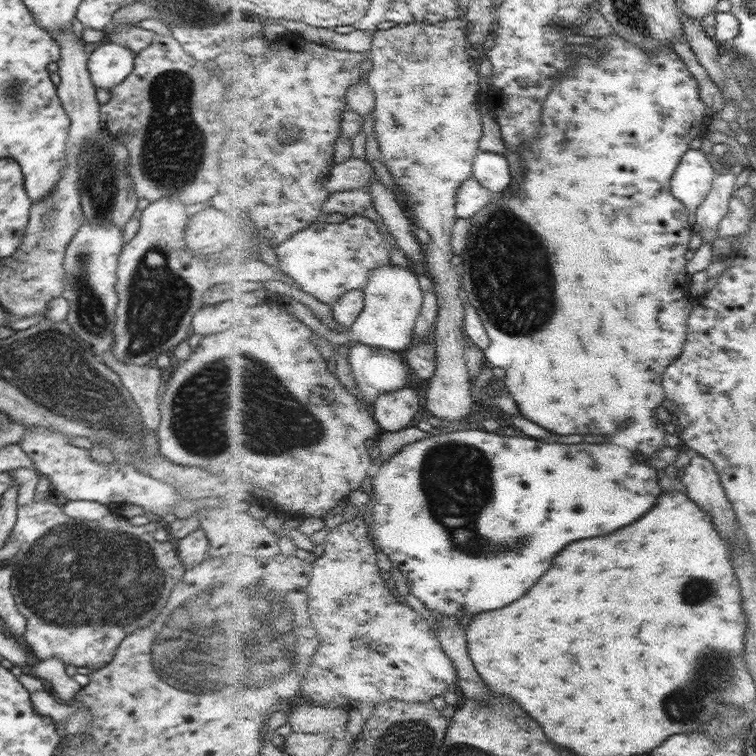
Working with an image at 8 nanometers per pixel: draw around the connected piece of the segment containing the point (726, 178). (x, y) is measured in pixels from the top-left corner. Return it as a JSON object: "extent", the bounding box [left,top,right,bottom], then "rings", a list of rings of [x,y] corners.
{"extent":[695,172,737,242],"rings":[[[734,172],[718,175],[704,202],[695,211],[695,224],[703,242],[713,242],[718,232],[718,225],[728,213],[729,200],[734,192],[737,176]]]}

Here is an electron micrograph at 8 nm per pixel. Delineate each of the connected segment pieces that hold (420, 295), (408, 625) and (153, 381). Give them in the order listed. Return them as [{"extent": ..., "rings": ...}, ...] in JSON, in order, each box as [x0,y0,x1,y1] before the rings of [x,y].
[{"extent":[351,266,425,351],"rings":[[[384,266],[374,270],[365,288],[366,307],[357,323],[351,328],[351,340],[373,347],[391,348],[395,351],[408,351],[418,342],[417,324],[425,309],[425,294],[420,286],[419,274],[404,266]]]},{"extent":[302,516,460,709],"rings":[[[356,516],[352,521],[340,524],[338,527],[331,530],[326,538],[324,554],[315,555],[312,558],[314,566],[314,574],[312,582],[309,586],[309,593],[311,596],[311,610],[313,612],[313,619],[316,628],[323,637],[319,652],[313,658],[313,664],[309,670],[309,674],[304,678],[302,684],[303,694],[308,698],[311,697],[312,703],[320,706],[336,706],[336,707],[350,707],[350,709],[357,709],[358,703],[367,703],[374,707],[382,703],[390,703],[397,700],[404,700],[405,702],[431,702],[436,696],[443,696],[448,691],[456,692],[460,688],[460,679],[458,670],[456,669],[454,660],[448,653],[445,652],[441,638],[438,632],[428,624],[421,614],[416,612],[406,604],[404,599],[400,596],[394,596],[392,590],[388,588],[387,580],[382,578],[382,570],[378,566],[378,554],[374,542],[372,542],[372,534],[370,524],[366,522],[364,517]]]},{"extent":[100,351,166,434],"rings":[[[112,351],[104,352],[100,357],[100,360],[120,377],[122,385],[128,389],[142,416],[144,426],[156,434],[161,420],[158,390],[166,375],[163,375],[160,369],[150,367],[150,364],[122,363]]]}]

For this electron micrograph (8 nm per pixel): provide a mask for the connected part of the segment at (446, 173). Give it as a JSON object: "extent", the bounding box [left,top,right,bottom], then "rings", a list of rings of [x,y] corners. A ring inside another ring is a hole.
{"extent":[369,17,484,422],"rings":[[[466,17],[446,20],[436,24],[414,22],[414,24],[396,25],[390,29],[378,30],[372,50],[374,67],[369,74],[369,82],[377,96],[375,112],[376,134],[382,152],[381,160],[387,165],[397,183],[398,190],[407,198],[407,209],[415,214],[418,226],[431,234],[431,242],[426,249],[426,267],[435,282],[439,297],[440,314],[435,326],[435,346],[438,356],[438,372],[430,380],[425,406],[432,415],[450,422],[464,422],[470,416],[474,397],[474,381],[470,374],[466,354],[466,331],[464,300],[460,296],[462,274],[454,265],[454,232],[459,222],[457,211],[458,198],[469,178],[475,176],[475,164],[480,152],[480,140],[484,136],[483,112],[480,107],[480,63],[468,54],[470,36],[469,20]]]}

